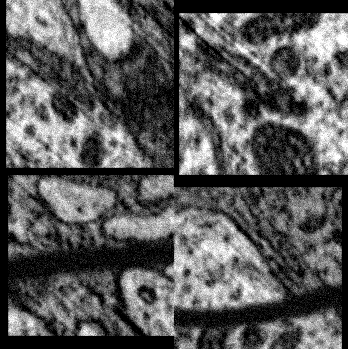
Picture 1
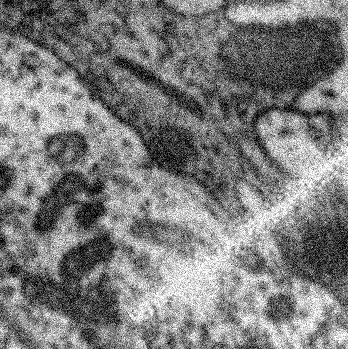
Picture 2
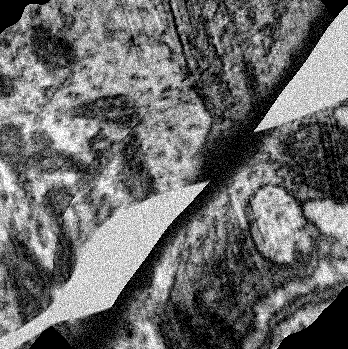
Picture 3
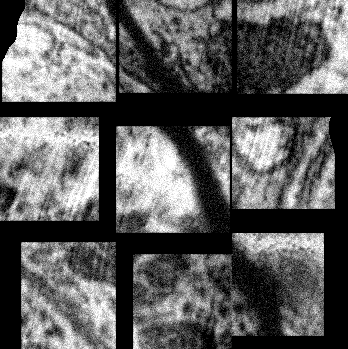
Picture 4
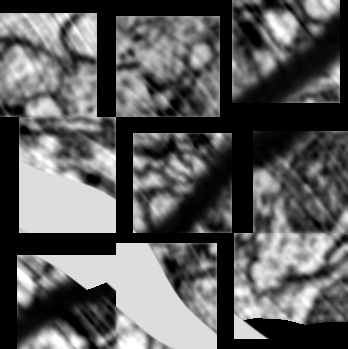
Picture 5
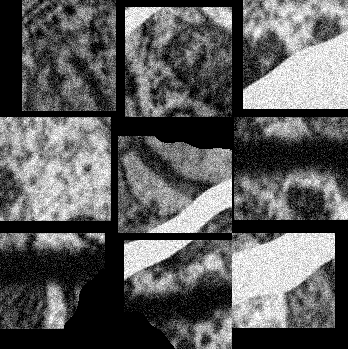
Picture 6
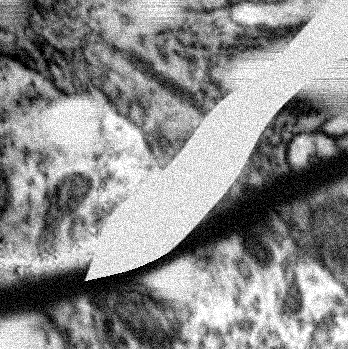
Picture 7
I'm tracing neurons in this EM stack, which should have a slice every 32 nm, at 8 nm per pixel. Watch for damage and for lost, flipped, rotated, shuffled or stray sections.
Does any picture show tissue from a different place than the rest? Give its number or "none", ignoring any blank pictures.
5

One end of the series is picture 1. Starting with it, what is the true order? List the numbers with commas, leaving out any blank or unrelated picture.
1, 7, 2, 4, 3, 6

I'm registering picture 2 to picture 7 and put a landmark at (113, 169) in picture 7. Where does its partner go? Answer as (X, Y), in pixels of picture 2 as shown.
(112, 169)

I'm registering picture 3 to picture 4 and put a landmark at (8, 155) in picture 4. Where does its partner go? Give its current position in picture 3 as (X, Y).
(34, 67)

